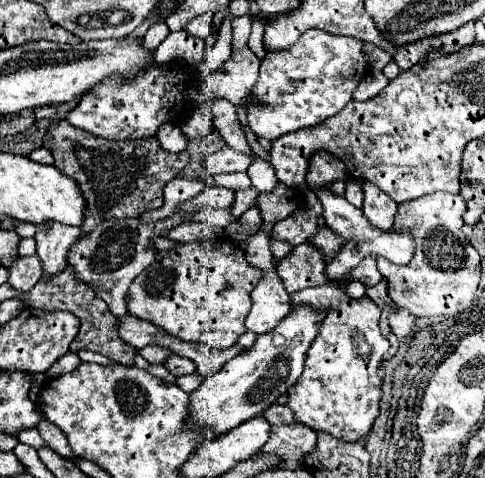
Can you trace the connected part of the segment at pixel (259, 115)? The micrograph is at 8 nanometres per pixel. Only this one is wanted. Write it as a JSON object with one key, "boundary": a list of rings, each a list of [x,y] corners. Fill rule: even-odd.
{"boundary":[[[311,28],[287,50],[267,50],[265,58],[261,60],[259,80],[249,94],[251,104],[247,106],[247,120],[251,120],[251,128],[259,128],[259,138],[267,138],[267,140],[277,140],[279,136],[295,132],[299,128],[321,124],[323,120],[331,118],[341,108],[345,108],[347,102],[353,100],[353,92],[367,76],[367,72],[369,72],[369,62],[365,58],[363,42]]]}

